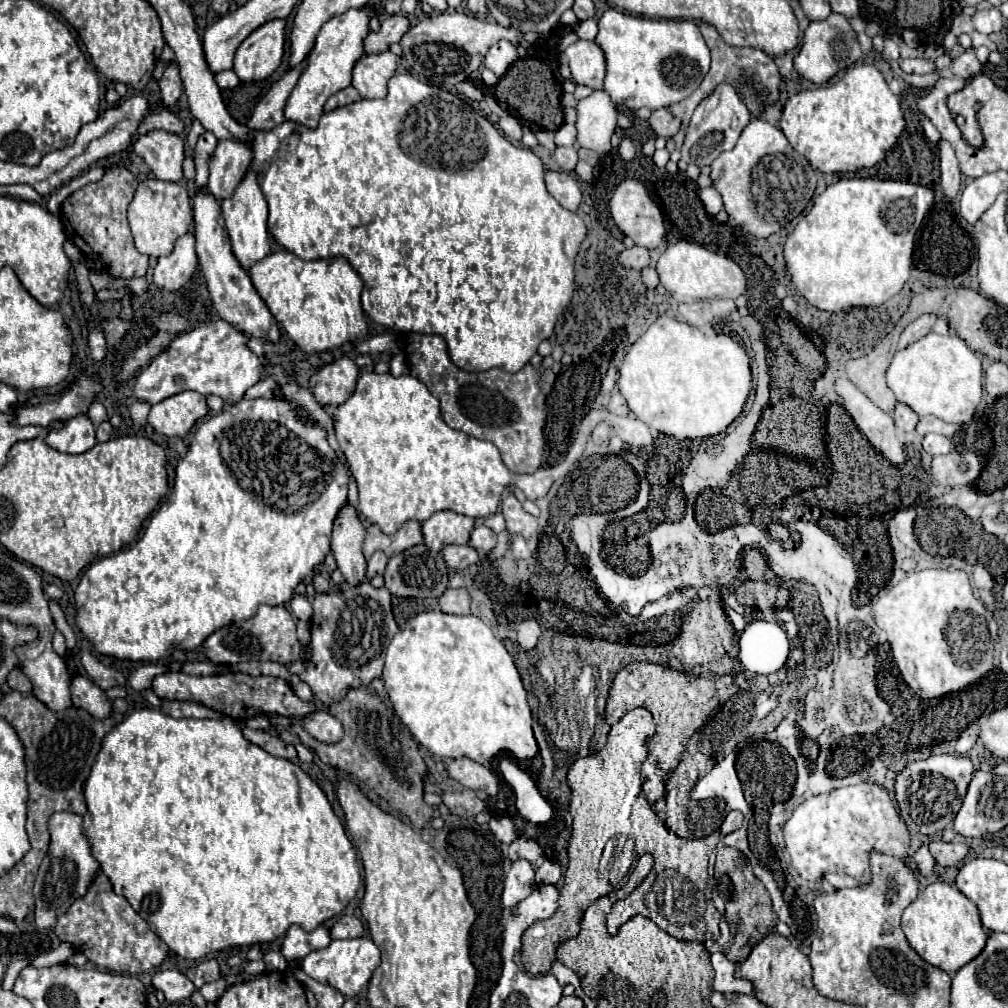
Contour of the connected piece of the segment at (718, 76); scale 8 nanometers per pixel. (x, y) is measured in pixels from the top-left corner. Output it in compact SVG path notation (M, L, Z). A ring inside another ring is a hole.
M699 24L699 30L701 30L701 34L703 34L703 38L705 38L705 42L707 42L707 46L709 46L709 50L711 50L711 70L709 70L709 74L705 76L705 80L701 82L701 86L699 86L689 98L685 98L685 100L679 102L679 104L669 106L669 112L671 112L673 116L679 116L679 118L681 118L681 128L679 128L679 132L673 136L675 142L677 142L677 146L683 144L687 124L689 124L691 114L693 114L693 110L697 108L697 104L699 104L703 98L707 98L707 96L715 90L715 86L723 84L723 82L727 82L727 84L731 84L731 86L735 86L735 88L739 90L741 100L747 102L747 108L751 110L751 116L753 116L753 118L759 118L761 112L763 112L767 106L779 102L781 74L779 74L779 70L777 70L777 66L775 66L775 60L773 60L769 54L765 54L763 50L757 50L757 48L735 48L735 46L729 46L729 44L725 44L725 42L721 40L721 36L717 34L717 30L715 30L713 26L709 26L709 24Z

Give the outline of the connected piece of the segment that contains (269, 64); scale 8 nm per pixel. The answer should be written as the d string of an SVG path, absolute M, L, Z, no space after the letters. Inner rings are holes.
M269 20L251 32L235 52L233 70L243 82L265 80L283 62L285 20Z

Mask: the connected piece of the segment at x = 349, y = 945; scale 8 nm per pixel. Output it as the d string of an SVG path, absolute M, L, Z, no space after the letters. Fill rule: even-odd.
M369 938L355 940L333 940L327 948L307 954L301 962L301 970L313 980L339 990L343 996L351 998L359 994L371 980L375 968L381 964L381 952Z

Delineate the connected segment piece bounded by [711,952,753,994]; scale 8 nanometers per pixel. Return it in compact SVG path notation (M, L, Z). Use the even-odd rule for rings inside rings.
M713 952L711 954L711 966L715 970L715 990L727 994L727 992L737 992L737 994L751 994L753 984L749 980L741 980L735 976L735 964L725 958L723 952Z

